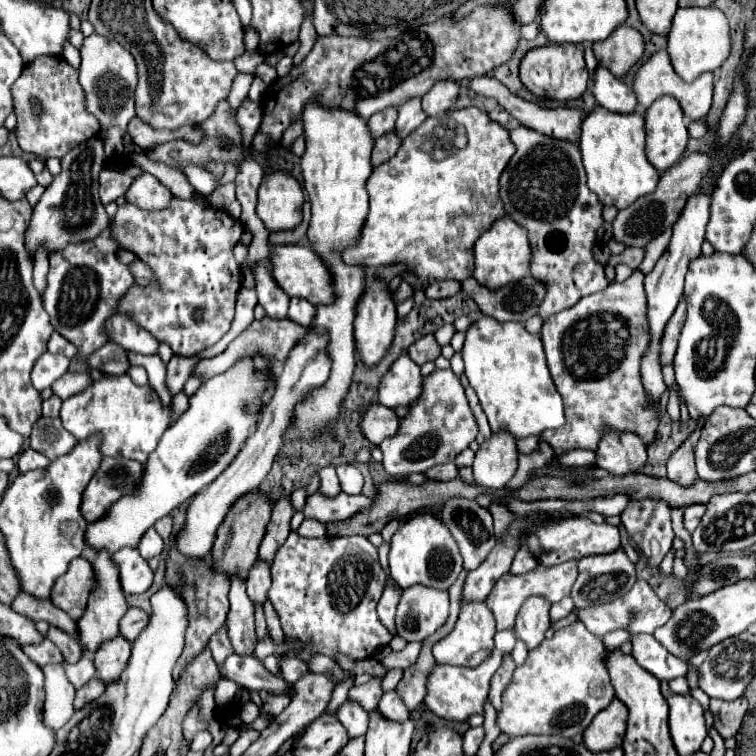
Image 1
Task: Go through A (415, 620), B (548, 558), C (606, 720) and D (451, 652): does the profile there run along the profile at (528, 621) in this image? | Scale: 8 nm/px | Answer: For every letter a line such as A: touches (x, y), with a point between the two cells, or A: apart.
A: apart
B: apart
C: apart
D: apart

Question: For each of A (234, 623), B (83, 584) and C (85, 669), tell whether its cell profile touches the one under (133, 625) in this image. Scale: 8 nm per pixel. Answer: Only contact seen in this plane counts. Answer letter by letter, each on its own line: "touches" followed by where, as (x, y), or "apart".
A: apart
B: apart
C: apart

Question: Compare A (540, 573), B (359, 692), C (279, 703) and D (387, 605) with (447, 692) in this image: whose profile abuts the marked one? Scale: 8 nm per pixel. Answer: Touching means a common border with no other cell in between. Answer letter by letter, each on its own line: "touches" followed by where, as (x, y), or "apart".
A: touches (504, 629)
B: apart
C: apart
D: apart

